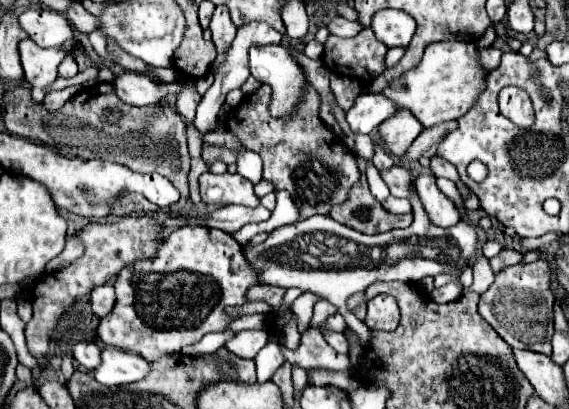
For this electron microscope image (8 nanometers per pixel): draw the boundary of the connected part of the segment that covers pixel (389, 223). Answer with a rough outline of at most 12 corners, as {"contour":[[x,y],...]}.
{"contour":[[366,160],[360,180],[330,216],[364,234],[406,228],[412,214],[394,216],[370,194]]}

